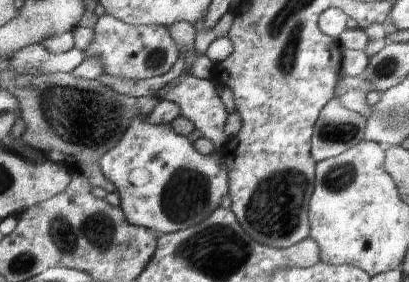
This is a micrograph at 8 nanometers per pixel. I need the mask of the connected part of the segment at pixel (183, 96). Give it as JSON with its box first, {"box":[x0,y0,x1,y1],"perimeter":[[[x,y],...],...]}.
{"box":[162,75,225,152],"perimeter":[[[193,75],[177,82],[164,94],[162,101],[169,100],[180,107],[180,116],[193,123],[202,138],[213,143],[215,152],[219,152],[225,139],[225,105],[209,79],[198,79]]]}

